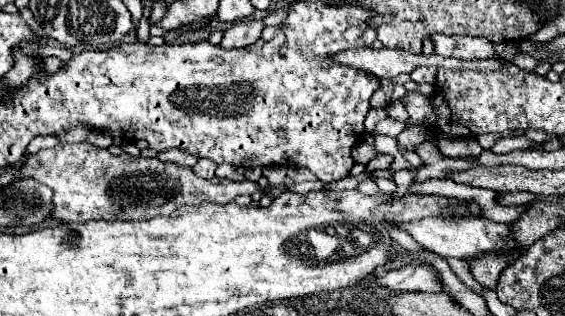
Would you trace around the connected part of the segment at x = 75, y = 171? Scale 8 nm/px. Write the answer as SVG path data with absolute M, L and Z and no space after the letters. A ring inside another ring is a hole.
M91 143L57 145L37 155L29 155L21 171L23 179L35 179L53 189L55 219L65 223L85 223L93 219L103 221L129 221L149 219L153 215L169 215L181 205L199 205L203 201L215 201L225 205L235 201L237 195L253 195L259 187L253 181L227 181L227 179L199 179L189 167L177 167L173 163L161 163L159 159L131 157L127 153L111 155L107 149L93 147Z

